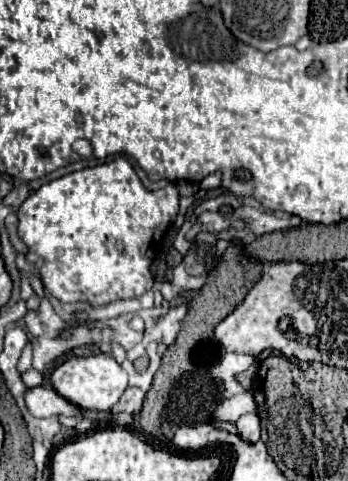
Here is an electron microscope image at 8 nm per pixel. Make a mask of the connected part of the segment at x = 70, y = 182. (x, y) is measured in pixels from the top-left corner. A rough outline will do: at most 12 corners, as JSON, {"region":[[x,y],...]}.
{"region":[[127,158],[43,184],[17,210],[61,302],[139,298],[179,192]]}

